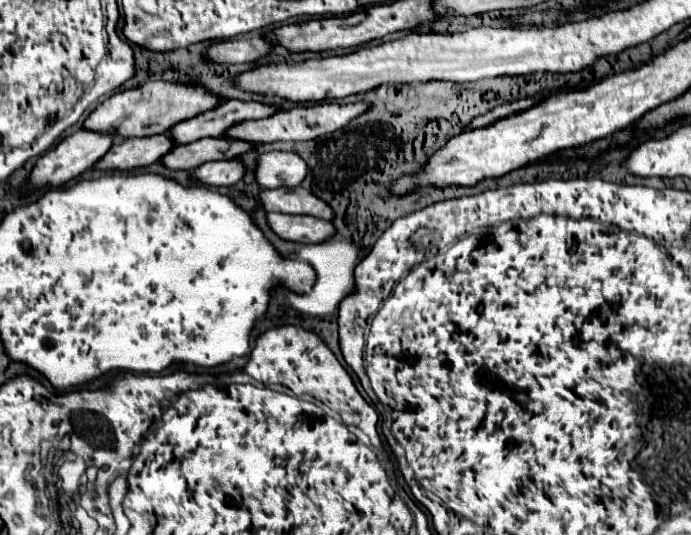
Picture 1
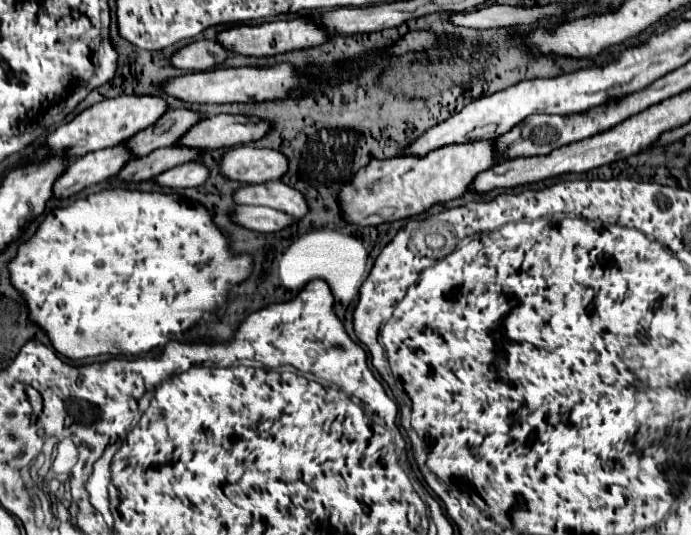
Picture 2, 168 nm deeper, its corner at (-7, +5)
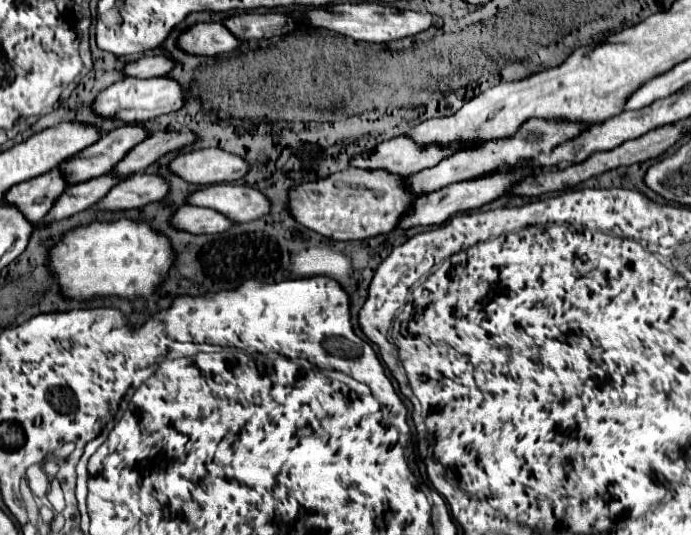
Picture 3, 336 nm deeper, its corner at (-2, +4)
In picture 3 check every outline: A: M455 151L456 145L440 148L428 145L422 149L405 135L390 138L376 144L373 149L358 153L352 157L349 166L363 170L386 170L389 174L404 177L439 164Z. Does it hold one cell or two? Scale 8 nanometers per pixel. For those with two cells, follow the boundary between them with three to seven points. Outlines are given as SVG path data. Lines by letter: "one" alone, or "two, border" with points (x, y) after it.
A: one

